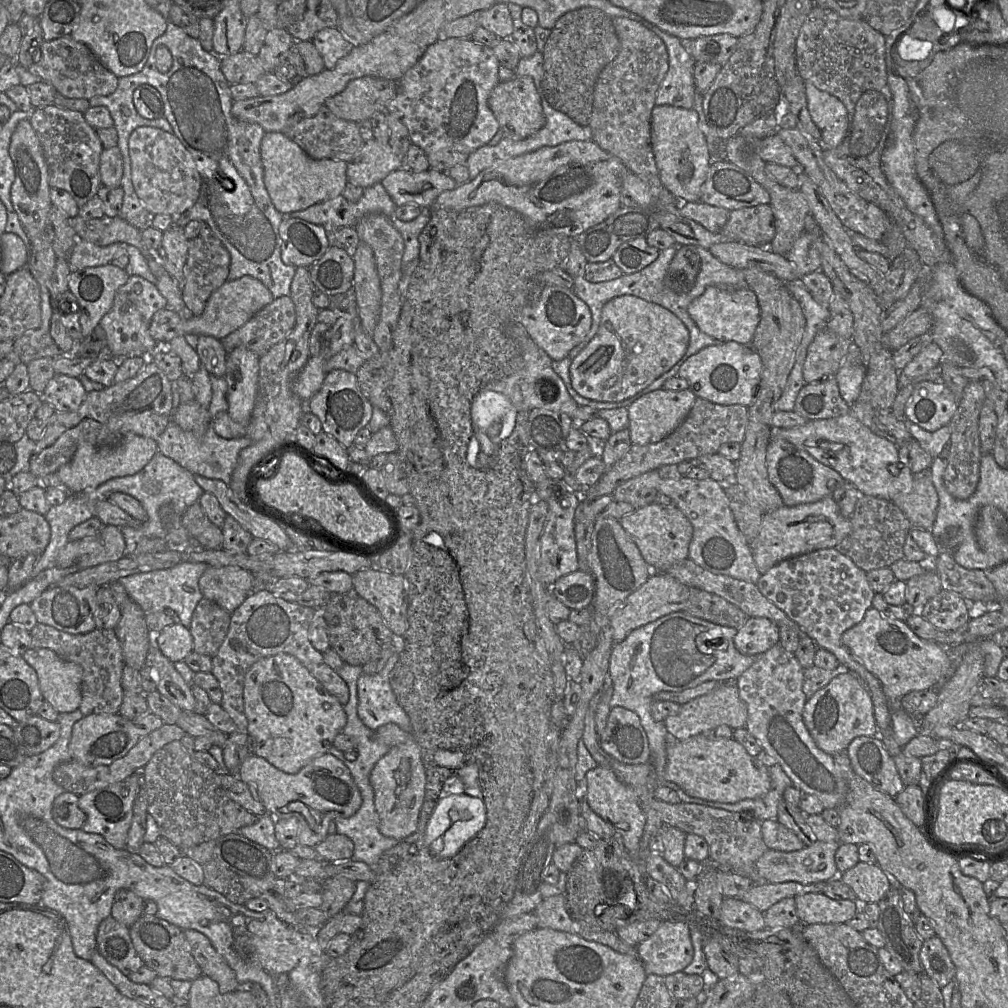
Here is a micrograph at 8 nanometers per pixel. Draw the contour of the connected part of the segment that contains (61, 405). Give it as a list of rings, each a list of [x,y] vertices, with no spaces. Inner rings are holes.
[[[55,375],[47,383],[41,397],[56,412],[73,412],[81,405],[86,394],[80,378]]]

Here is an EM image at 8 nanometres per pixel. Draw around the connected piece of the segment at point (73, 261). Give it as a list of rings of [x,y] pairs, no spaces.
[[[77,239],[77,243],[67,259],[68,265],[72,272],[111,264],[115,257],[127,254],[127,245],[127,243],[117,242],[101,247],[94,242]]]

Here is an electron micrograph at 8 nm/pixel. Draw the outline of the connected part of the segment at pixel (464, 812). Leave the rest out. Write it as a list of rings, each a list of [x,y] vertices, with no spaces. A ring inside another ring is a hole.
[[[467,795],[441,797],[435,807],[426,828],[426,845],[429,852],[437,857],[448,859],[475,837],[485,826],[486,808],[482,798]]]

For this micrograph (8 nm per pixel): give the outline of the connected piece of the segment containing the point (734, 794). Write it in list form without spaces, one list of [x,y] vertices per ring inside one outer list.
[[[667,733],[667,760],[665,779],[678,785],[691,797],[721,803],[736,803],[745,799],[763,797],[770,789],[769,768],[752,757],[746,749],[732,738],[710,738],[706,734],[677,740]]]

